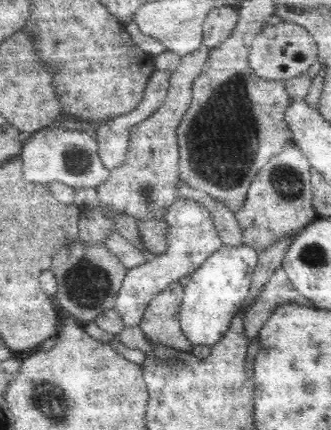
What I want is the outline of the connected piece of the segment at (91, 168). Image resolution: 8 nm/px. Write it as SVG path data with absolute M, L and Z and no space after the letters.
M53 126L34 131L19 157L23 161L23 177L29 182L49 186L50 182L59 181L73 189L97 188L110 176L98 152L99 144L94 136L77 129L65 130Z

